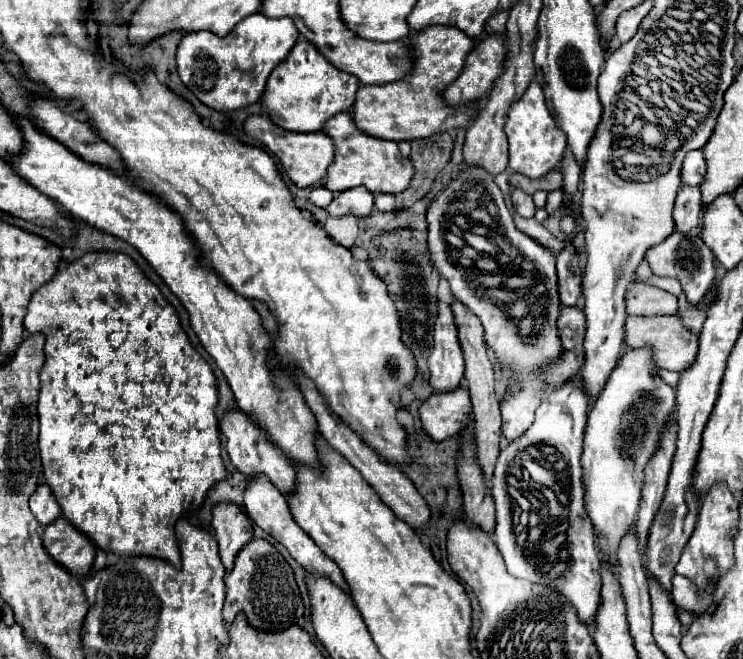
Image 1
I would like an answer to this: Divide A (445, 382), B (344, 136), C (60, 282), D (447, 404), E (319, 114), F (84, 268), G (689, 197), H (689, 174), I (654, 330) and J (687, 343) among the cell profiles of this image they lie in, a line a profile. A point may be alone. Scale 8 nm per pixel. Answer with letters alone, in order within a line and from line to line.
A
B
C F
D
E
G
H
I J

